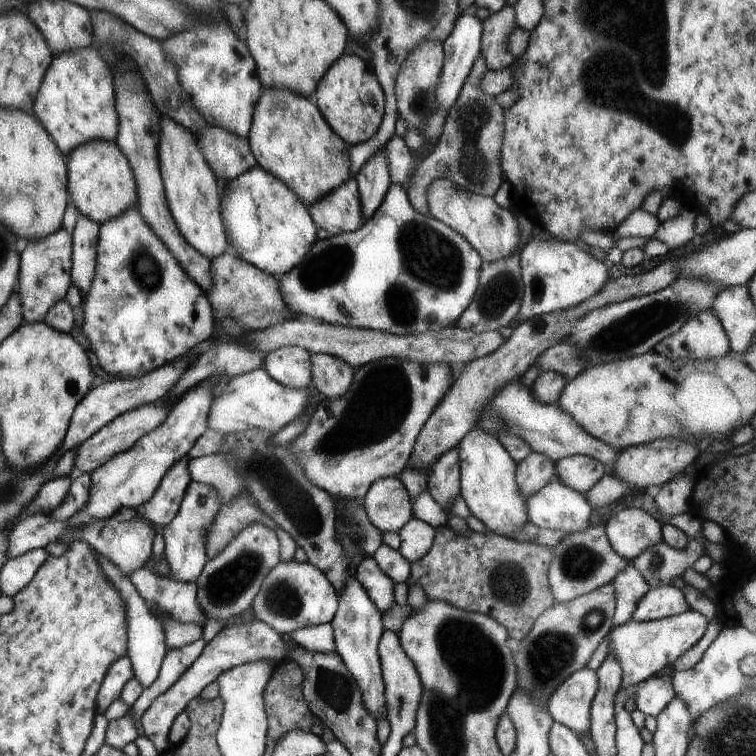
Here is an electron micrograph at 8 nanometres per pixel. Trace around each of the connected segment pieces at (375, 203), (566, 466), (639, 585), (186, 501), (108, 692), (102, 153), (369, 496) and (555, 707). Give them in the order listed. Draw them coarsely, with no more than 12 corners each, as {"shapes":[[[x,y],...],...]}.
{"shapes":[[[380,150],[354,176],[368,221],[391,182]],[[573,455],[555,462],[556,479],[586,494],[608,469]],[[629,562],[611,583],[613,629],[630,623],[651,590]],[[192,481],[162,528],[171,579],[196,581],[218,492]],[[127,655],[113,663],[97,695],[97,713],[120,698],[133,677]],[[116,142],[66,156],[70,201],[99,225],[137,205]],[[398,477],[375,481],[362,500],[370,523],[400,531],[413,499]],[[597,670],[560,684],[547,710],[578,735],[591,732]]]}

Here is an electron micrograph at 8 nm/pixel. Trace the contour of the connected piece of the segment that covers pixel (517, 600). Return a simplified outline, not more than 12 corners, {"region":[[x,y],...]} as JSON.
{"region":[[435,528],[409,580],[522,641],[556,604],[550,548]]}

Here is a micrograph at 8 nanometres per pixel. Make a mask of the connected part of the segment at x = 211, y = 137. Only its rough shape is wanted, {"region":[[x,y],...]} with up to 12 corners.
{"region":[[220,128],[194,134],[214,177],[258,164],[248,138]]}

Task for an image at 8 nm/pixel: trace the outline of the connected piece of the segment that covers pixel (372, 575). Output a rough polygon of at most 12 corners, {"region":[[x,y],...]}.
{"region":[[368,556],[360,585],[380,613],[395,606],[395,583]]}

